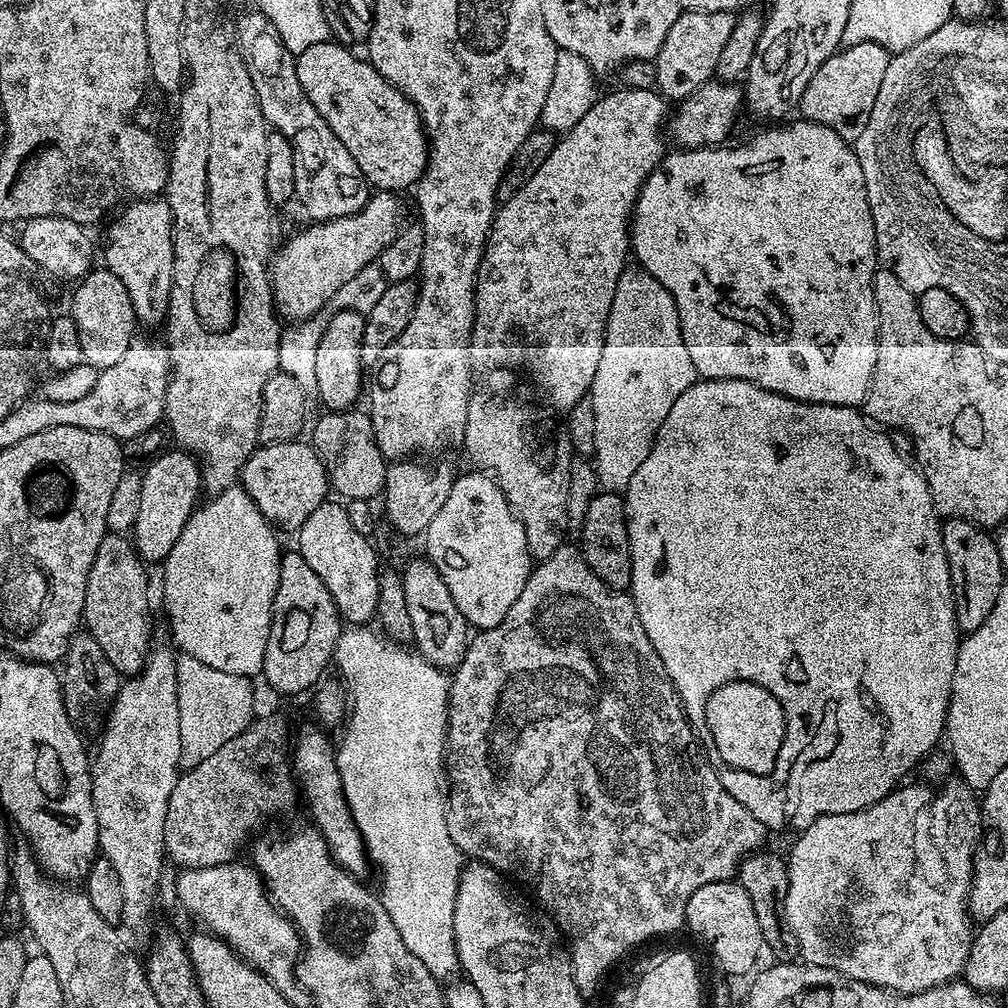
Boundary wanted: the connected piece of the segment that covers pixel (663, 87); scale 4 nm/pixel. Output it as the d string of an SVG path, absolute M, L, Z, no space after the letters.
M681 11L674 26L670 26L670 34L666 34L666 40L662 42L654 61L654 84L660 95L669 101L679 102L709 83L716 76L718 57L735 25L736 16L730 12Z

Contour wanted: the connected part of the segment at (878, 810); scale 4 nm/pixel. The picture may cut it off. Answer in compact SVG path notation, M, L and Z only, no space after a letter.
M960 782L955 783L948 784L937 792L932 788L923 788L920 784L912 784L909 788L897 786L889 796L874 802L874 806L866 806L850 814L819 816L811 826L797 835L800 837L797 838L792 853L787 853L786 856L788 889L782 907L786 927L789 932L796 935L796 946L803 963L833 968L858 982L889 988L891 992L901 992L903 996L955 981L963 973L974 935L968 893L972 891L972 865L976 858L977 847L982 840L982 804L971 788Z

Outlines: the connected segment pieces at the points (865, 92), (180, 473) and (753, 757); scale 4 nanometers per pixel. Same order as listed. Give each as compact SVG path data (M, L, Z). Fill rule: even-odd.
M858 42L841 47L818 70L814 70L814 78L806 82L806 90L802 90L802 98L798 105L798 112L805 120L813 120L815 124L826 126L834 130L849 142L855 142L866 130L866 122L870 122L870 110L874 110L874 102L878 98L878 89L882 86L882 77L886 74L886 66L890 59L887 48L878 46L874 42Z
M165 450L142 472L142 506L138 506L134 545L140 559L145 562L168 559L170 550L174 550L174 542L178 542L188 519L198 507L196 499L202 496L200 467L196 457L183 450L172 451Z
M732 676L732 681L723 680L717 688L712 688L712 693L706 697L706 711L704 711L704 728L708 728L708 738L712 739L714 745L714 754L711 758L720 758L720 768L722 770L731 770L743 776L756 776L756 780L768 780L771 776L776 776L776 768L780 768L780 756L784 756L784 744L788 744L788 708L784 708L784 700L768 688L768 684L759 684L758 681L745 676Z

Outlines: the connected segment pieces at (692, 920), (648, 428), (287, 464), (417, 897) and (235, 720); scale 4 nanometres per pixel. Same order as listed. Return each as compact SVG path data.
M735 879L710 882L694 890L694 894L690 894L690 902L686 902L684 907L684 923L687 931L692 931L698 939L708 943L721 973L729 977L747 977L757 967L760 948L762 952L765 947L764 935L760 933L750 894L746 894L746 890Z
M625 270L614 290L614 300L604 331L602 358L598 361L598 374L594 374L590 393L595 417L596 478L601 489L619 493L628 487L638 466L646 462L646 454L650 454L650 446L654 446L654 438L662 422L666 422L666 414L670 414L670 406L678 402L678 394L682 394L698 379L694 362L690 362L690 354L686 351L678 310L670 290L666 290L666 286L662 286L662 282L655 280L648 272L635 271Z
M299 439L268 442L257 447L240 471L239 483L262 510L268 523L277 529L295 533L329 499L330 485L324 463L311 443L300 444Z
M348 626L341 631L336 643L336 655L334 657L335 667L340 667L342 675L348 679L352 687L350 692L350 711L343 725L344 737L340 744L335 745L336 765L338 774L342 778L342 790L346 794L346 802L350 806L350 814L358 826L358 830L364 839L364 849L368 852L368 859L380 871L380 888L378 895L386 906L386 914L390 914L390 922L394 922L398 934L402 934L402 942L406 942L406 950L418 958L434 974L436 979L444 982L457 975L460 959L454 942L454 902L458 898L458 882L460 881L460 870L464 867L465 857L454 846L454 838L450 838L450 830L446 826L446 814L448 813L448 773L446 771L446 745L448 743L448 690L450 687L450 676L445 669L436 668L425 656L403 643L397 643L388 639L379 631L371 632L368 626Z
M179 653L175 662L178 683L178 730L181 739L180 766L187 770L214 754L220 746L237 737L252 723L253 681L246 676L226 674L194 658Z

